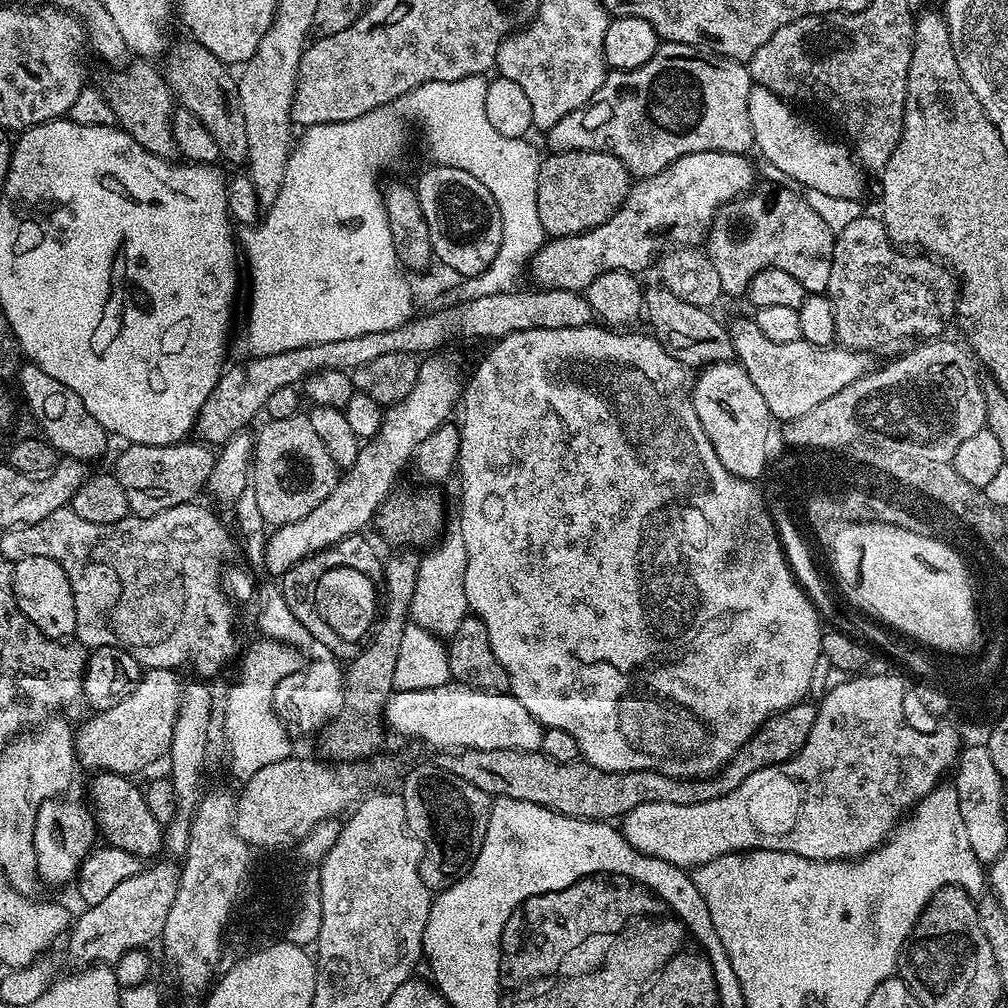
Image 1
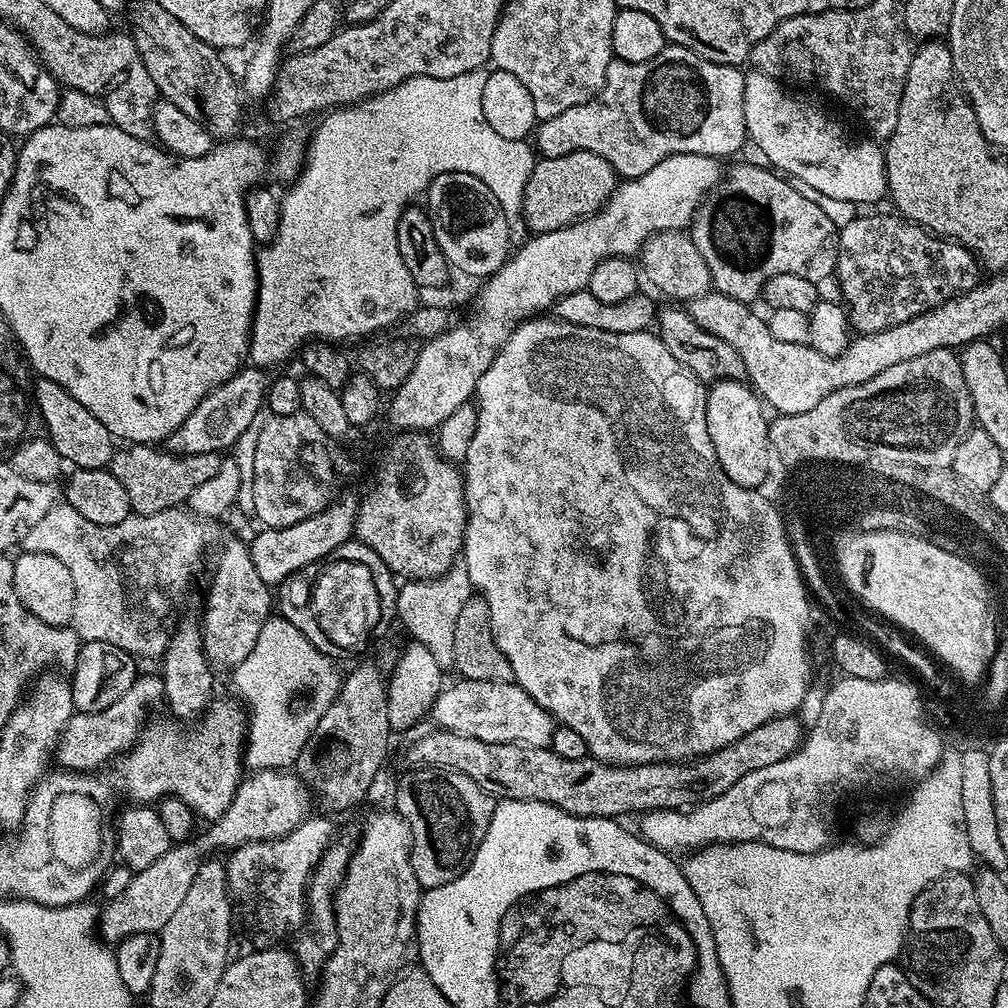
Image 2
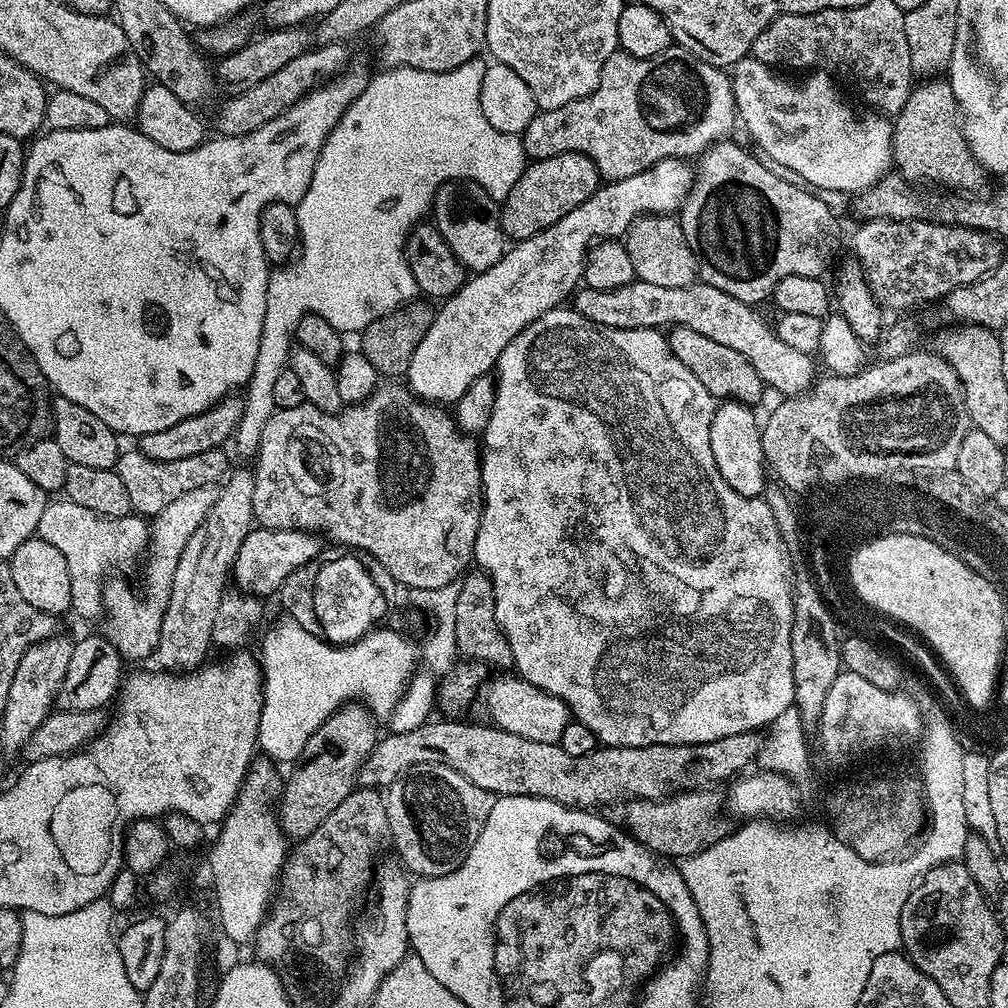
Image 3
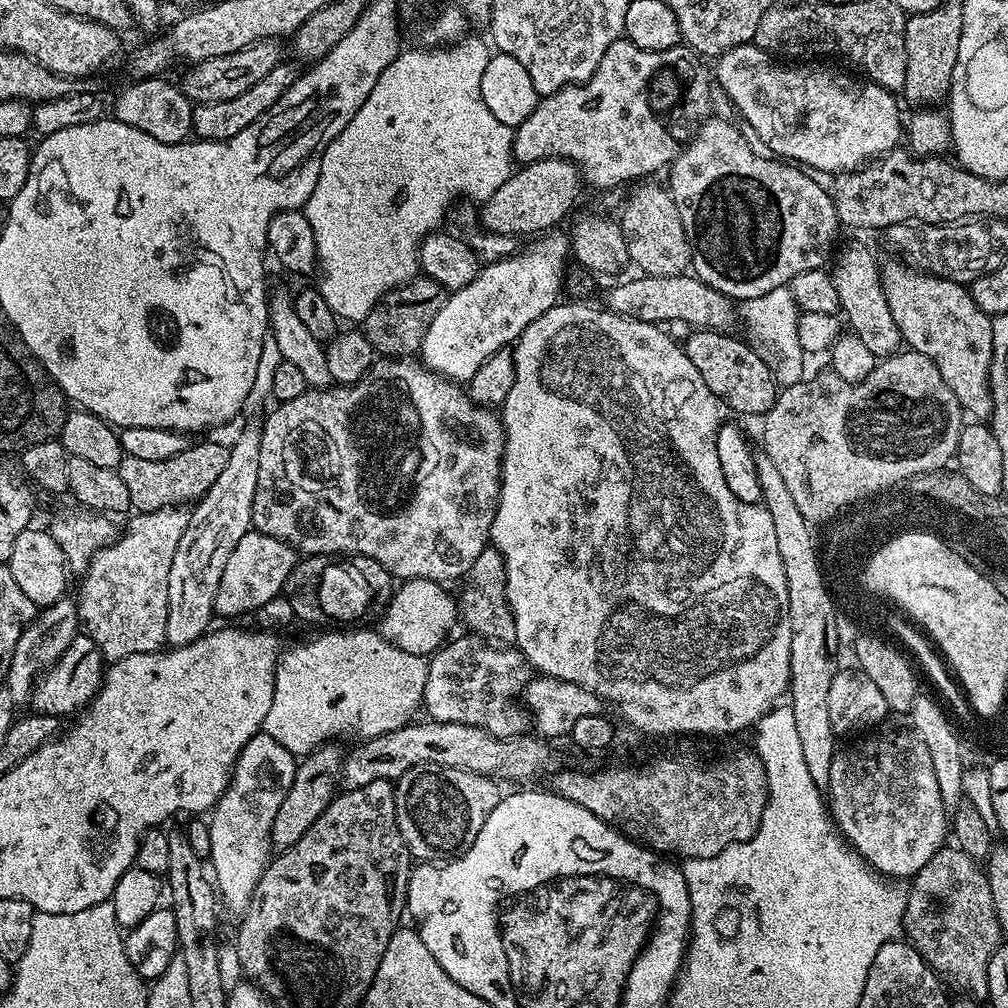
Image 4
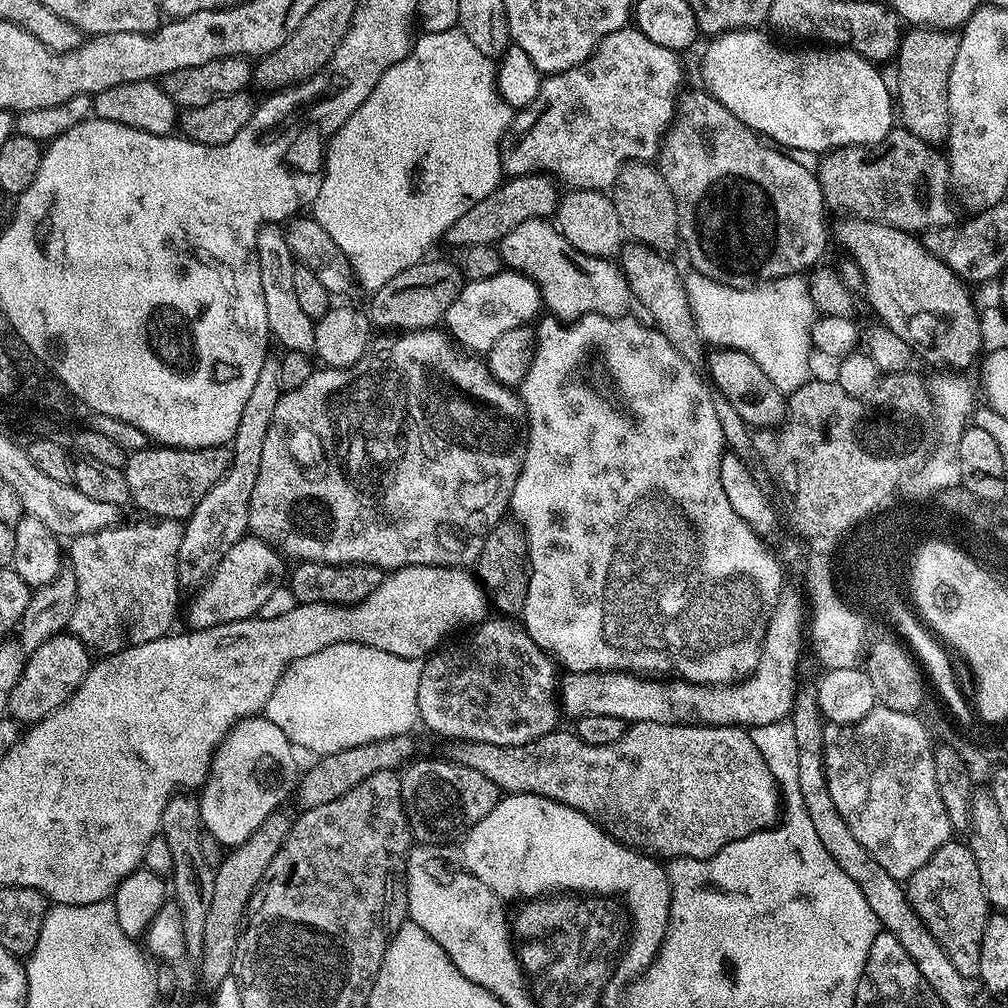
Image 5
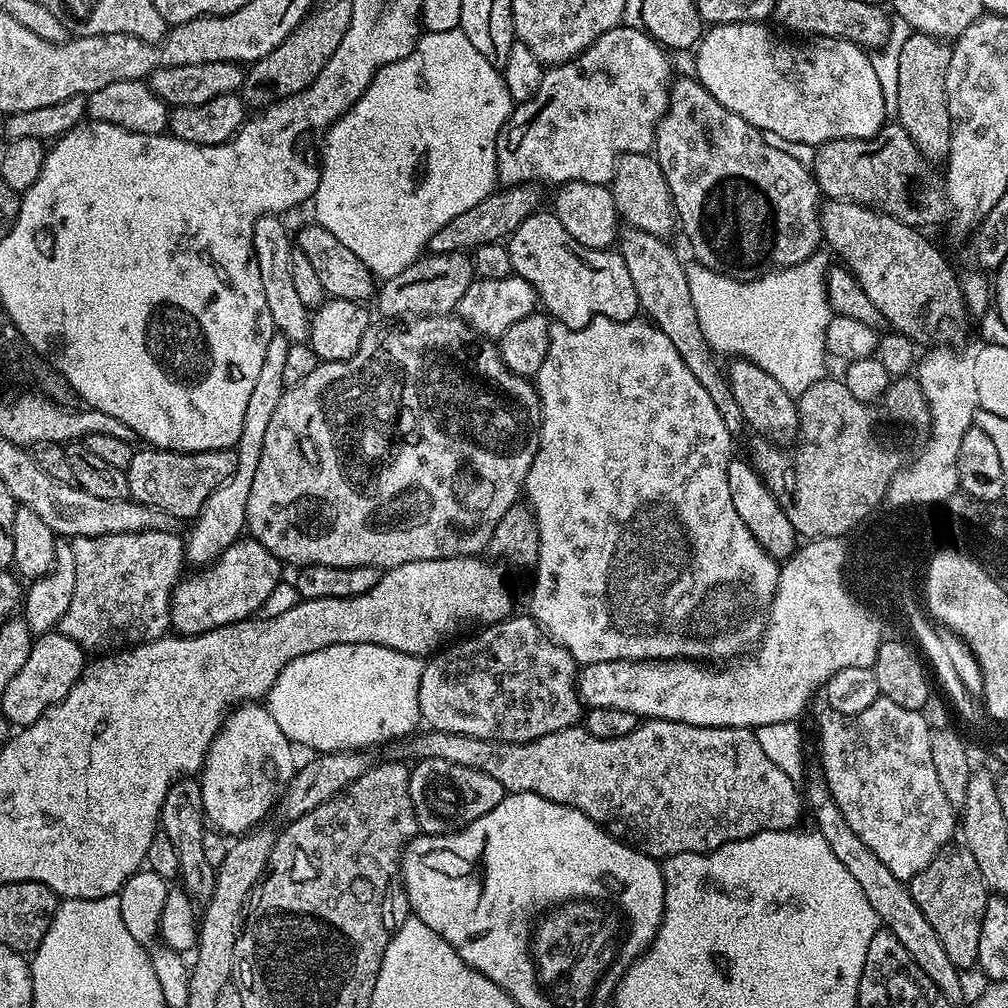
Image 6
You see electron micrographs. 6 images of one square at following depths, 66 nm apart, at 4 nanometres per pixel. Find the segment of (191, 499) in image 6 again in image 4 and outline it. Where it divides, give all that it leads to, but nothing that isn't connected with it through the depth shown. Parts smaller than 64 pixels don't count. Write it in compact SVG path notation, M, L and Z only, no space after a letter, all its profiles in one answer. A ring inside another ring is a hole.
M208 440L205 444L191 443L182 454L174 454L174 458L166 458L164 462L142 462L138 458L125 456L118 471L130 494L132 508L137 513L153 512L188 506L206 495L226 467L227 457L228 448L225 445Z

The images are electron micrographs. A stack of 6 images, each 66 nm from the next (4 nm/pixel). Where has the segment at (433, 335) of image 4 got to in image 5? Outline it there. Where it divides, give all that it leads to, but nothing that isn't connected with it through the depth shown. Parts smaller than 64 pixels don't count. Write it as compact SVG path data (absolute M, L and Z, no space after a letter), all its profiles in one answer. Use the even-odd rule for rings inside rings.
M502 270L490 278L467 281L454 298L452 305L448 307L443 323L448 324L447 335L461 349L473 348L476 351L473 353L487 354L494 346L494 342L498 342L498 338L506 334L506 330L531 325L541 315L539 312L542 312L539 285L523 272Z

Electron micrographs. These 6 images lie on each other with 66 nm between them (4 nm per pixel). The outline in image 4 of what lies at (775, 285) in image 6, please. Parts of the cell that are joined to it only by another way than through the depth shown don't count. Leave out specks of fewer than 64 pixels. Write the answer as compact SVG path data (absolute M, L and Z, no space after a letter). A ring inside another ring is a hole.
M788 286L775 288L770 290L770 294L762 294L753 300L745 300L738 308L739 319L741 316L745 326L748 327L747 335L762 349L763 355L770 361L775 379L784 386L796 384L806 376L806 371L804 372L806 353L798 342L800 314L801 311L796 307L792 297L792 289Z

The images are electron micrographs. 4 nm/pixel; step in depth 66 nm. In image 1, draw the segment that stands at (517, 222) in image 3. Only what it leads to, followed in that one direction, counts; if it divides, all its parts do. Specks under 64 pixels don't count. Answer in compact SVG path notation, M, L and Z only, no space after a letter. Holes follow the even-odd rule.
M557 152L549 155L540 165L538 174L538 218L542 218L542 226L549 237L573 236L579 232L590 230L594 226L602 226L614 213L624 205L624 199L634 183L627 166L614 154L609 152Z

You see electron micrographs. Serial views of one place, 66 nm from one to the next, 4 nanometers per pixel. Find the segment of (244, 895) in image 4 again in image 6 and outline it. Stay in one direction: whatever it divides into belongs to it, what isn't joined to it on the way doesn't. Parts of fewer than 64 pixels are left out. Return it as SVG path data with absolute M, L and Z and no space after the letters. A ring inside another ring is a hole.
M246 702L229 711L212 739L199 777L204 814L211 827L225 834L244 834L255 829L263 821L260 819L273 811L296 773L298 761L292 751L292 741L278 730L278 722L274 722L263 703Z

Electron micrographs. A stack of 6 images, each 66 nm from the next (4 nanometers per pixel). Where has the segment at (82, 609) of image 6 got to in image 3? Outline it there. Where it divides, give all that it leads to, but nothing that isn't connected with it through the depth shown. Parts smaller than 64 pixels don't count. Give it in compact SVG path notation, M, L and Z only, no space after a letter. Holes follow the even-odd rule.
M215 487L202 490L189 490L179 498L174 498L170 506L162 509L157 516L151 517L150 535L146 549L148 565L144 568L144 600L128 584L120 580L109 579L104 586L104 612L108 621L102 628L103 635L120 651L125 661L144 660L153 655L158 646L158 634L162 630L162 618L170 598L174 570L178 570L178 558L186 550L186 542L194 530L210 514L210 508L216 501Z

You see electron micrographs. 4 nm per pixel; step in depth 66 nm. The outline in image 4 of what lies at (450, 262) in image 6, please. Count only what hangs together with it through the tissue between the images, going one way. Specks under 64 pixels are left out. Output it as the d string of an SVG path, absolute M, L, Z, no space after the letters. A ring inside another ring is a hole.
M423 274L387 292L362 322L364 337L371 342L373 353L384 358L406 358L419 353L426 330L434 322L434 314L442 310L445 299L446 289Z

